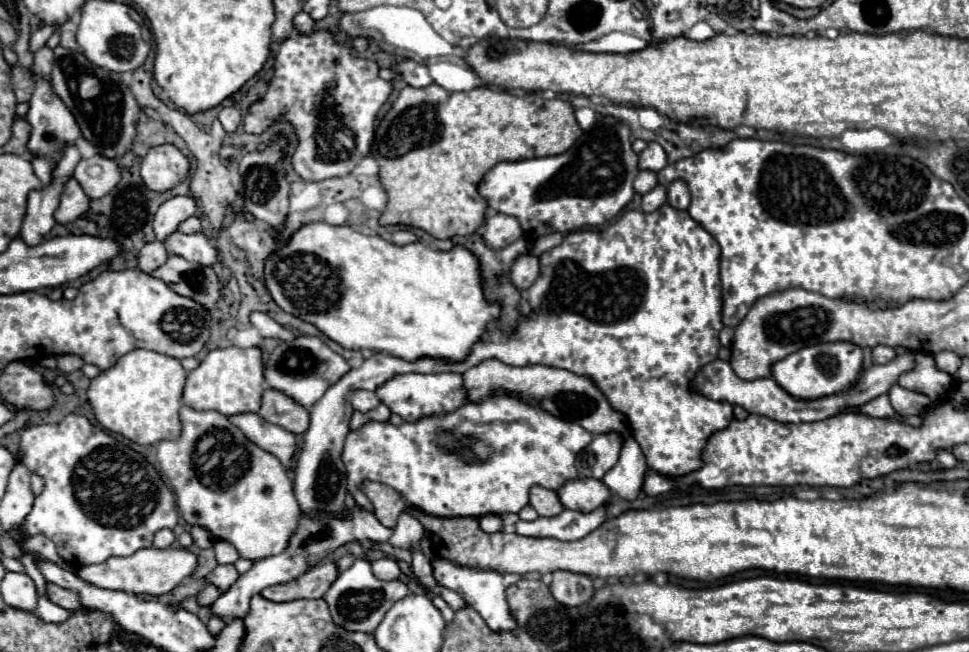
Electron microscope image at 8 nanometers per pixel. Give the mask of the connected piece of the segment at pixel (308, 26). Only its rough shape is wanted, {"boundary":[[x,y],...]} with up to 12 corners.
{"boundary":[[300,11],[294,17],[294,27],[300,33],[312,33],[314,21]]}

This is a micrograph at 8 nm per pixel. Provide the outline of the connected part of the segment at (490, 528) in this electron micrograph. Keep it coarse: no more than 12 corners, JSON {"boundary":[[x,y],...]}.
{"boundary":[[498,515],[480,517],[480,527],[486,533],[502,531]]}

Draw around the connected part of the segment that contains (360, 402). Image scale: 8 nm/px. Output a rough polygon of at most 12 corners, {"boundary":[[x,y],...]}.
{"boundary":[[358,391],[352,397],[352,407],[368,413],[380,405],[374,391]]}

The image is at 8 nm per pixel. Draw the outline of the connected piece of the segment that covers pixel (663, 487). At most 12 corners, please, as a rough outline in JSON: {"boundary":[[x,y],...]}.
{"boundary":[[650,471],[644,479],[646,495],[660,495],[674,481]]}

